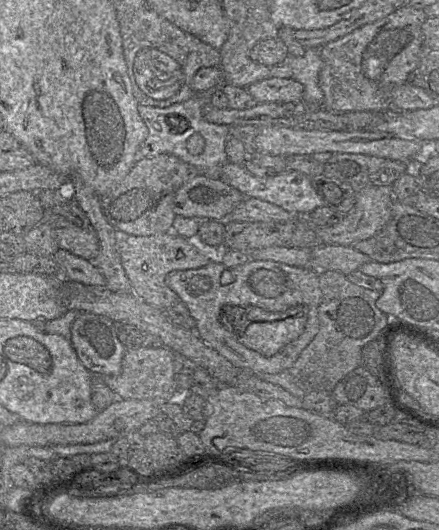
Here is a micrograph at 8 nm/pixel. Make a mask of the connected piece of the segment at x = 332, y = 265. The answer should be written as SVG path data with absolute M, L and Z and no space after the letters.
M318 245L310 252L310 268L317 272L337 271L347 276L372 261L353 246Z

